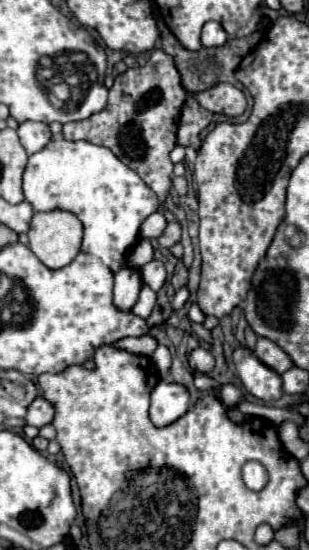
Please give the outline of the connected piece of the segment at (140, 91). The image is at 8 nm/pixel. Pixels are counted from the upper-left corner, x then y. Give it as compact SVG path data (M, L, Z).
M153 50L149 64L131 68L115 78L115 84L109 90L109 106L103 112L83 122L65 124L63 138L87 140L109 148L125 166L141 176L141 180L157 194L159 204L163 206L173 186L173 162L169 152L175 148L183 100L185 90L181 88L181 78L177 78L173 58L163 50Z

